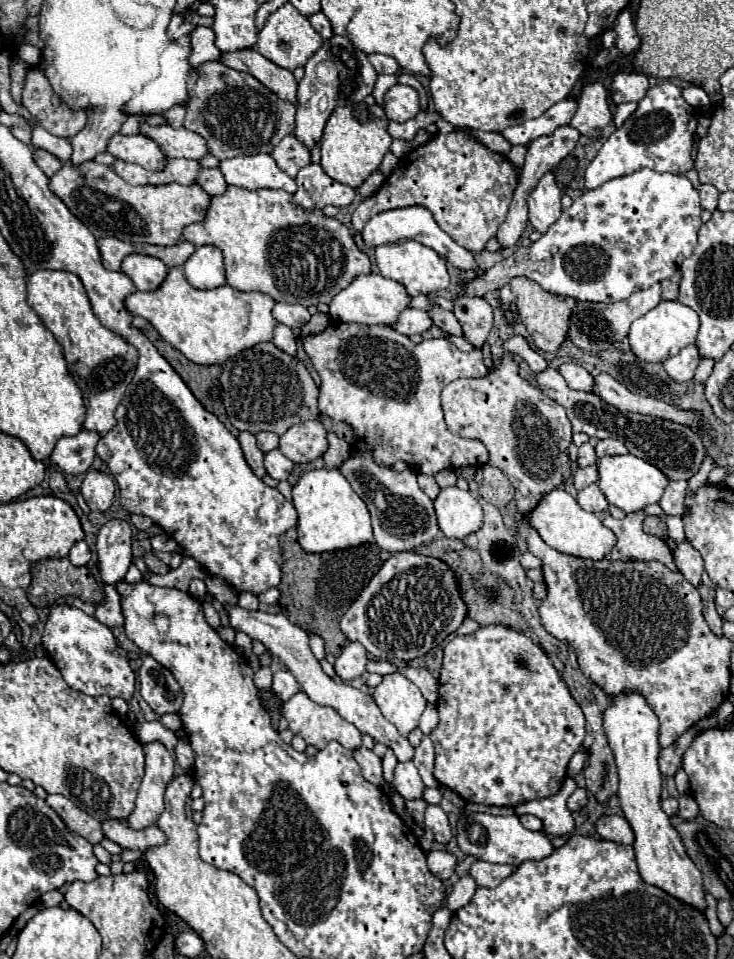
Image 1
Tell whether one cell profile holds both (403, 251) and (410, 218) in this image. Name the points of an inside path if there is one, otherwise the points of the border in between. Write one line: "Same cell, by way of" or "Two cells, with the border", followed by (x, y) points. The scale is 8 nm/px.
Two cells, with the border (376, 247), (383, 246), (384, 244), (415, 240), (438, 252), (440, 256), (447, 260), (448, 264)

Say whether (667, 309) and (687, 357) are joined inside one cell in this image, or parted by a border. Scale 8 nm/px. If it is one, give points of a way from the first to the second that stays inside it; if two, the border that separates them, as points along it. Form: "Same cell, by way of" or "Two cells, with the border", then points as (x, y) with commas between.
Two cells, with the border (663, 363), (670, 356), (674, 356), (675, 353), (680, 352), (682, 348), (685, 348), (686, 346), (695, 343)

